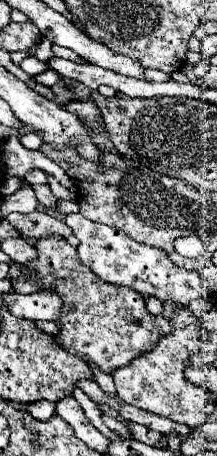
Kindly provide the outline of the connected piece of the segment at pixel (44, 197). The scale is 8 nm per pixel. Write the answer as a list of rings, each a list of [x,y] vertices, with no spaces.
[[[33,185],[33,191],[35,191],[37,201],[39,201],[41,205],[45,205],[45,207],[49,207],[49,209],[55,209],[57,199],[55,199],[55,195],[51,193],[49,185]]]

